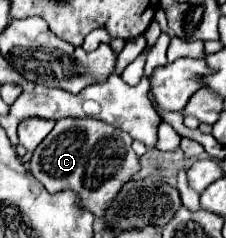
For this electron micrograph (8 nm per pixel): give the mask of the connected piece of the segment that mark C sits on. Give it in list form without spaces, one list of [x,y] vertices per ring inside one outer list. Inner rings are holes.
[[[58,119],[56,127],[46,135],[46,139],[34,149],[30,159],[30,173],[50,191],[58,193],[64,189],[74,191],[80,197],[80,205],[88,211],[92,211],[96,217],[104,213],[104,207],[118,195],[122,183],[130,181],[140,169],[138,157],[132,151],[132,137],[104,121],[96,119]]]

